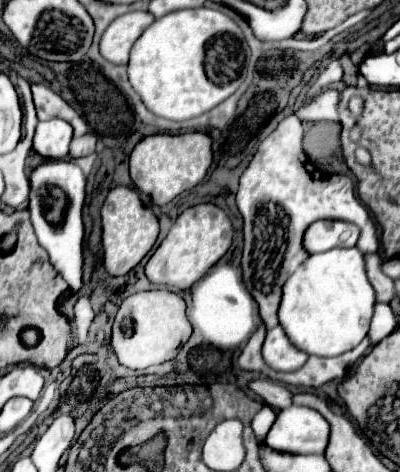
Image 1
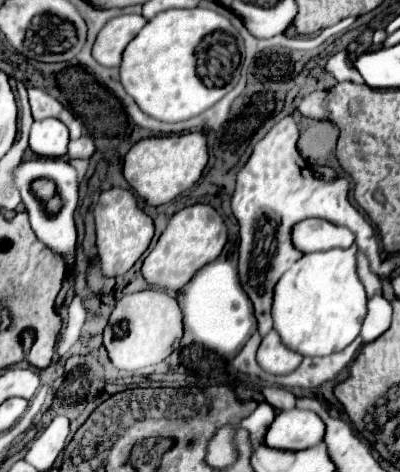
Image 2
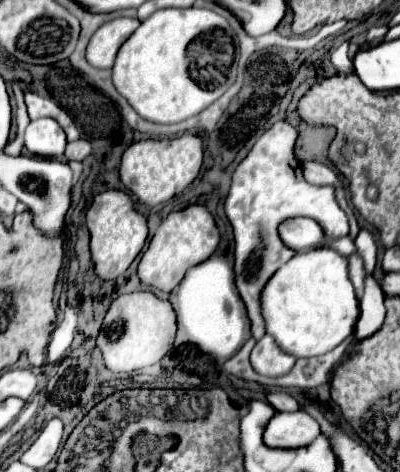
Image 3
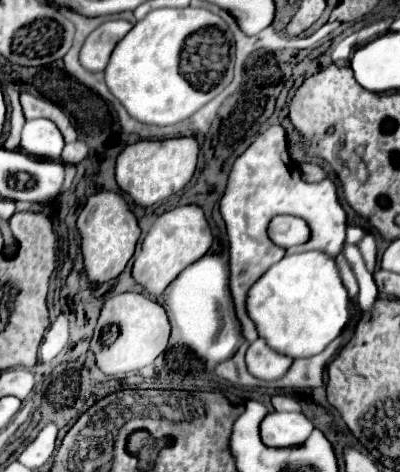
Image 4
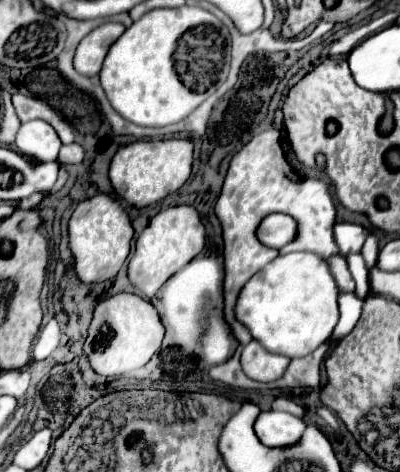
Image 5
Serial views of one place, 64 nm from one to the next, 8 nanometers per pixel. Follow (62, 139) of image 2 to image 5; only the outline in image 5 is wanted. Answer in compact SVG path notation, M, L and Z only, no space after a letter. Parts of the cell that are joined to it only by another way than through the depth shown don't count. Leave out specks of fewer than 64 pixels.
M32 120L20 126L14 146L20 154L36 162L52 162L56 160L62 144L50 124L46 124L44 120Z

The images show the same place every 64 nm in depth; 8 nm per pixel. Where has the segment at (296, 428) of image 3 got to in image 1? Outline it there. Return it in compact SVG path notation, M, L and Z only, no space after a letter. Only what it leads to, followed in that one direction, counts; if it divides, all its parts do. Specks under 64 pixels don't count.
M290 406L284 408L266 436L272 450L288 454L324 452L328 444L328 422L312 408Z

